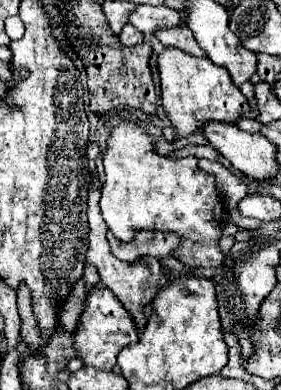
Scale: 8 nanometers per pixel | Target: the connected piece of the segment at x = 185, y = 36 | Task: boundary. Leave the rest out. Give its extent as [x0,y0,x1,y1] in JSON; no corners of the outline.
[155,26,205,56]

